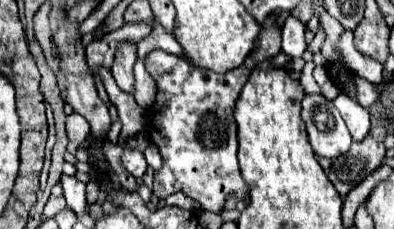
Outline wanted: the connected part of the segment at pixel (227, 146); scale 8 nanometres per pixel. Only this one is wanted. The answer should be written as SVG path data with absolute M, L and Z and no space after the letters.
M269 17L265 19L257 45L245 63L221 75L199 69L187 63L187 59L175 57L161 49L155 49L147 55L147 71L157 81L157 99L147 115L149 137L159 147L163 157L163 169L155 175L153 185L153 193L159 199L183 191L187 197L195 199L201 209L219 213L223 209L225 195L237 193L237 209L241 211L245 207L243 197L247 193L247 185L241 179L237 163L237 123L233 119L233 109L253 67L269 61L277 53L281 53L281 29L277 19Z

